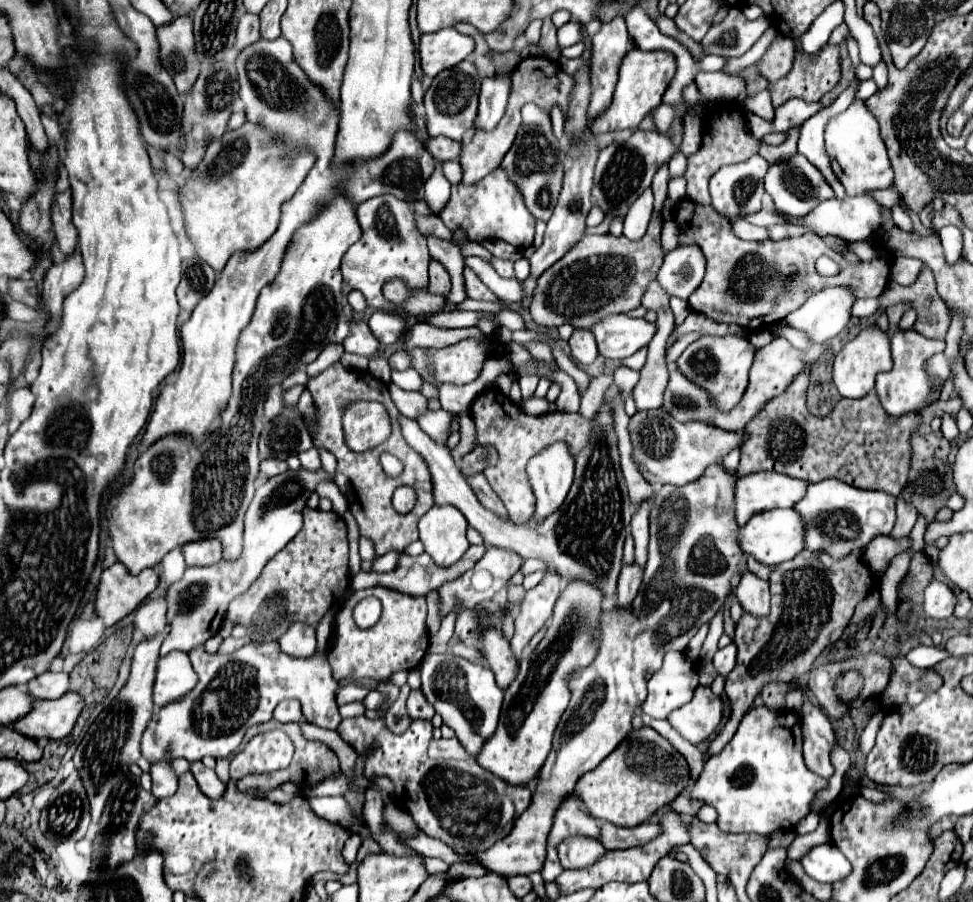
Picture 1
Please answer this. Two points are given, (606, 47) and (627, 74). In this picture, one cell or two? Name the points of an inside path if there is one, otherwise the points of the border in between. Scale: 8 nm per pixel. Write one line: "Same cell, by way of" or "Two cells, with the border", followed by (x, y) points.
Two cells, with the border (588, 123), (593, 122), (598, 115), (601, 115), (610, 106), (618, 80), (620, 63), (632, 47)

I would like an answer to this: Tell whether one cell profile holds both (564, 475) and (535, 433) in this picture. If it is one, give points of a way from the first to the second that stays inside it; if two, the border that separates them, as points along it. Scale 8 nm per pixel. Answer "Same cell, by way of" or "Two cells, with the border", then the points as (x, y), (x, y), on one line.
Two cells, with the border (526, 469), (528, 461), (534, 455), (537, 455), (540, 451), (546, 449), (547, 446), (558, 441), (569, 444), (571, 454), (575, 456)

